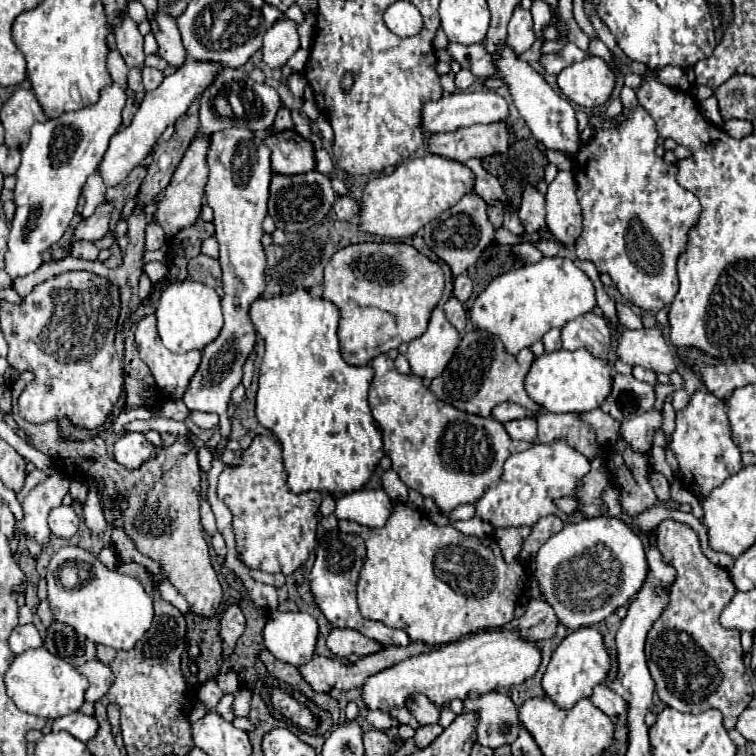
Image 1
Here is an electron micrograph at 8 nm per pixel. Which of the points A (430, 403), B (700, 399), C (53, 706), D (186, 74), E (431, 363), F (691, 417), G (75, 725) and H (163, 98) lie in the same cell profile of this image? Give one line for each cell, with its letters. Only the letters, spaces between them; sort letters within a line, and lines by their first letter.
A
B F
C
D H
E
G

